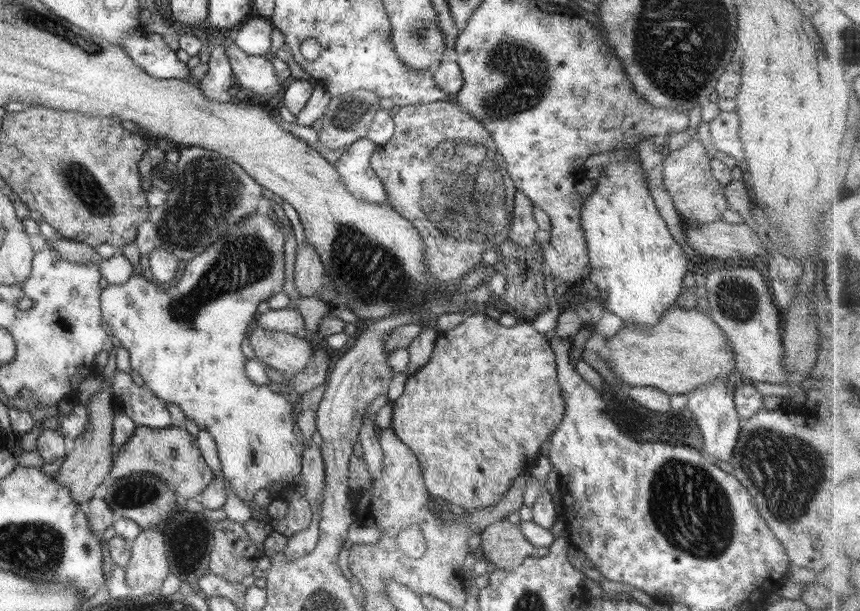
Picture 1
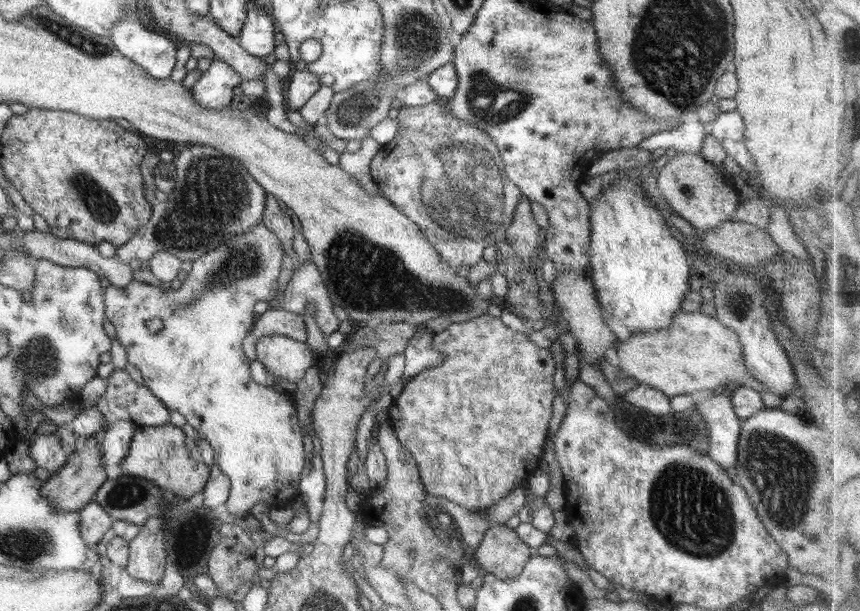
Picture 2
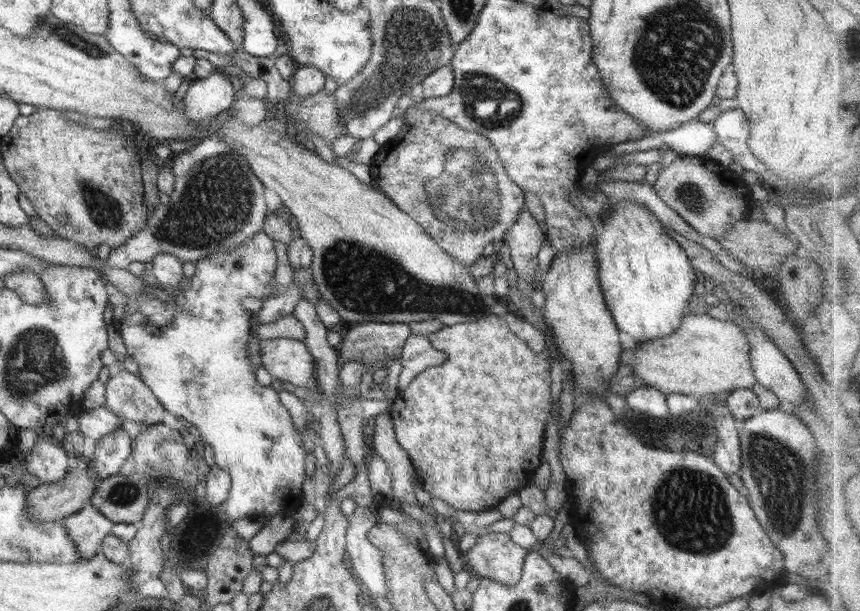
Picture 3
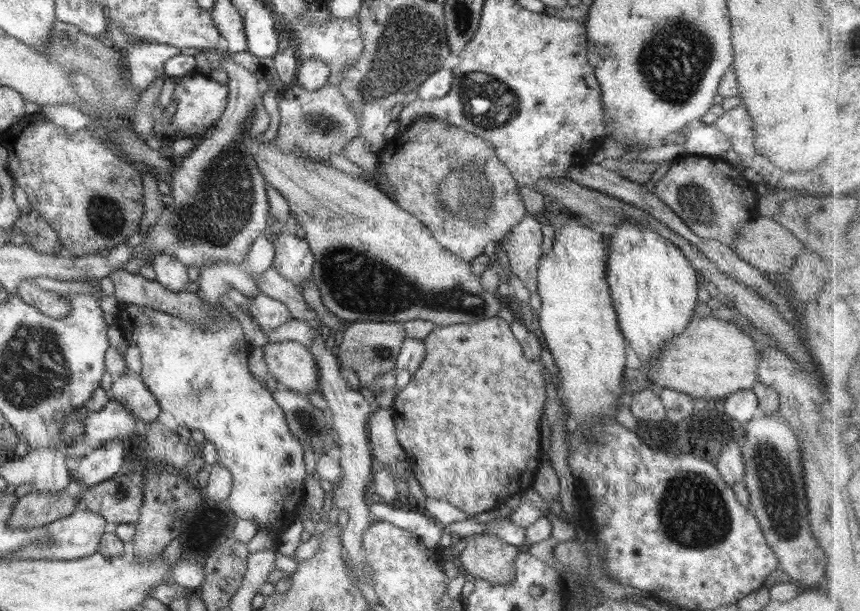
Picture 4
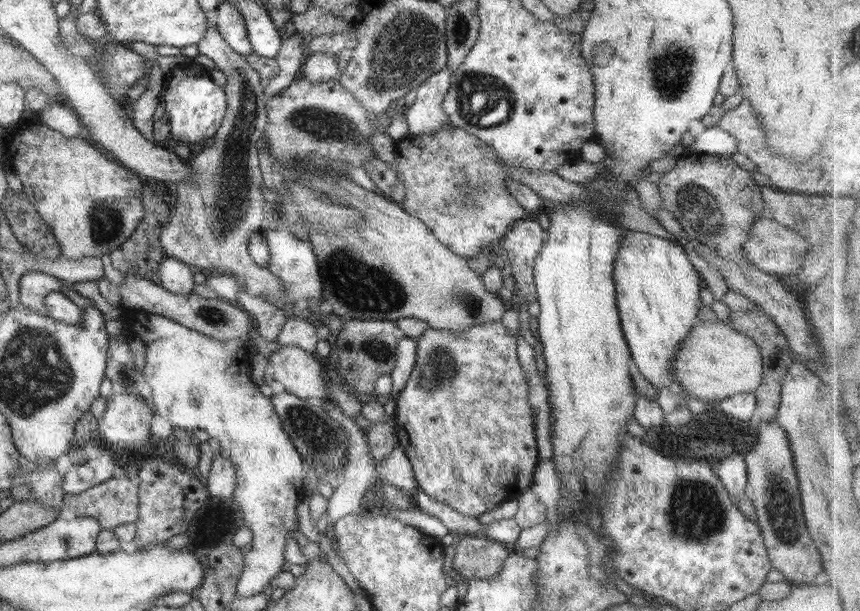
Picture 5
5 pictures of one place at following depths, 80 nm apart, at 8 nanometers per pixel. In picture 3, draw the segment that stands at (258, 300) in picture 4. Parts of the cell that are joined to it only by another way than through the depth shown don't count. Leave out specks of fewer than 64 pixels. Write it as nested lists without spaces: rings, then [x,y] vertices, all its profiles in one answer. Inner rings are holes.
[[[292,283],[286,291],[278,297],[268,296],[262,299],[262,308],[253,314],[255,324],[274,323],[296,310],[296,303],[306,300],[303,297],[303,287]]]

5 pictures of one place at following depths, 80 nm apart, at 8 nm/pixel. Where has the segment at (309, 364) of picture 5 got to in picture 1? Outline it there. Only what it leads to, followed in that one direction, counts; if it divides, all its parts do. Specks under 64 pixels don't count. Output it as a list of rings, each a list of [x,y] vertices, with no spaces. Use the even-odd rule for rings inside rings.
[[[252,324],[248,328],[247,338],[255,350],[255,358],[265,366],[275,368],[286,379],[304,370],[312,358],[314,343],[294,335],[262,329]]]

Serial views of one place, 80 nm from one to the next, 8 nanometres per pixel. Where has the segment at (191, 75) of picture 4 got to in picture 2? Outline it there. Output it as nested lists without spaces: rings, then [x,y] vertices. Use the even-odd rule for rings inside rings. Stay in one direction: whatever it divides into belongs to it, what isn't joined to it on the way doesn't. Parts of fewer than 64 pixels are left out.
[[[221,59],[214,60],[201,78],[191,88],[196,104],[210,110],[221,110],[235,104],[234,86],[240,85],[243,78]]]

